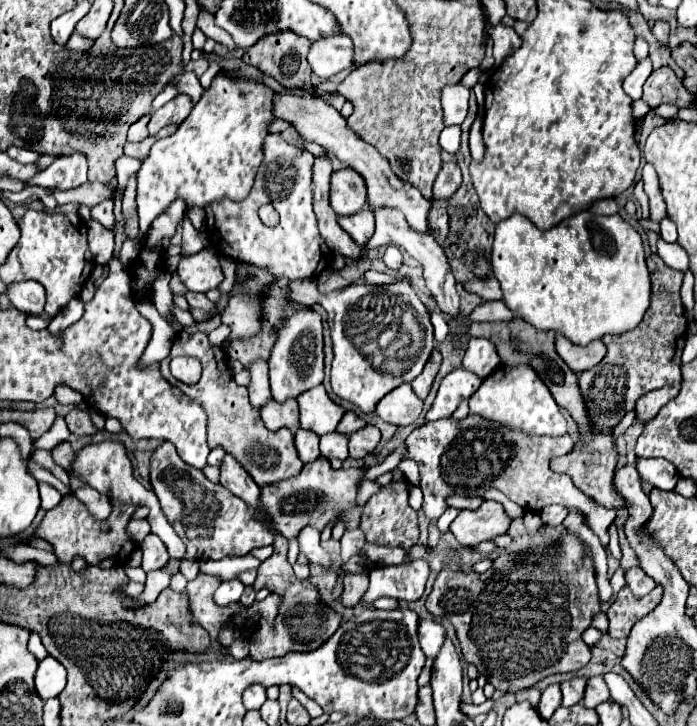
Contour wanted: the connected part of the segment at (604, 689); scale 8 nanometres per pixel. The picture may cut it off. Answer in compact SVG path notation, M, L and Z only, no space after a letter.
M592 676L588 680L588 684L586 684L586 692L584 692L582 704L586 708L596 708L598 704L602 704L608 698L610 698L610 694L608 694L608 686L604 682L604 676Z

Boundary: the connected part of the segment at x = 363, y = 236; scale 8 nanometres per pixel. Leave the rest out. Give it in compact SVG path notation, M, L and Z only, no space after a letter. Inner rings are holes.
M364 206L364 210L350 214L350 216L340 216L338 224L352 236L352 240L360 246L364 246L372 234L374 234L374 218L372 218L372 210L368 206Z

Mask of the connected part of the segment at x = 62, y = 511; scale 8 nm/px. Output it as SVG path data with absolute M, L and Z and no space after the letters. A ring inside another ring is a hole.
M70 494L70 496L64 496L58 506L54 506L52 510L46 512L46 516L42 518L40 526L34 530L32 536L52 544L54 554L60 562L72 562L74 556L82 556L88 564L98 564L98 566L100 564L116 566L116 564L120 564L120 560L124 564L126 558L130 556L130 552L134 550L134 542L128 536L126 526L132 520L136 508L138 506L112 500L112 514L106 520L98 522L88 512L88 508L76 496ZM120 552L122 552L122 558L120 558Z

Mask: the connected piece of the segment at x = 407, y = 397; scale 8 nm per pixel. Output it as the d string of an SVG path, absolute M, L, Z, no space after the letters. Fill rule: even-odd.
M410 384L398 386L396 390L392 390L392 394L386 394L378 406L376 406L376 414L390 424L396 426L408 426L412 422L416 422L420 418L424 402L420 398L416 398L416 394L412 394Z

